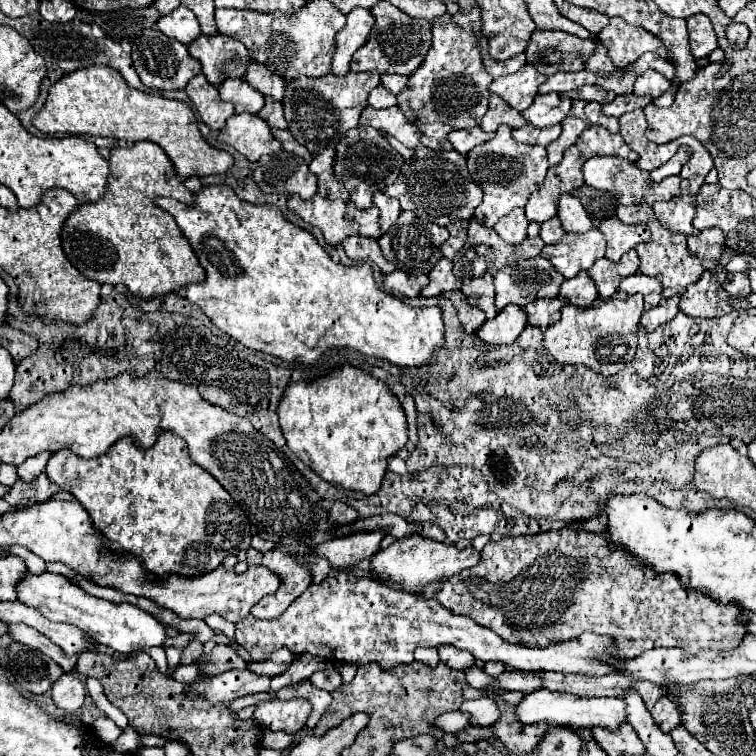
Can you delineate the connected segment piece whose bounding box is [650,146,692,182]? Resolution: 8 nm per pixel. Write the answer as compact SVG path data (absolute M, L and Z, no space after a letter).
M680 146L678 152L676 152L666 164L662 164L660 168L656 168L656 170L650 172L650 178L652 178L654 182L660 182L660 180L664 180L664 178L668 178L668 176L680 174L682 166L690 160L690 156L692 156L690 148L688 148L688 146Z

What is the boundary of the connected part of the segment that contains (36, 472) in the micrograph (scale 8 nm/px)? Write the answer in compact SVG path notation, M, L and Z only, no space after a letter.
M40 452L40 454L36 454L34 458L28 458L22 466L18 466L18 476L20 476L24 482L32 482L34 478L40 476L40 472L44 472L50 456L52 456L52 452Z

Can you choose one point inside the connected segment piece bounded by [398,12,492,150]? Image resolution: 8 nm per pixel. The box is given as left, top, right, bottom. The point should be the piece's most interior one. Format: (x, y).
(449, 91)

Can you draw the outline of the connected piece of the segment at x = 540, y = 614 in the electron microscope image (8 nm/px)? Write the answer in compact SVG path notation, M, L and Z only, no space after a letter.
M564 526L536 536L506 536L492 540L482 550L482 562L444 580L444 588L434 598L454 614L466 614L474 622L492 628L506 642L528 648L576 638L582 632L612 636L618 646L618 660L632 660L652 648L682 648L688 650L732 650L746 636L746 626L734 622L740 606L722 606L696 590L686 590L674 574L654 574L638 562L630 562L622 550L606 550L606 538L586 530Z

